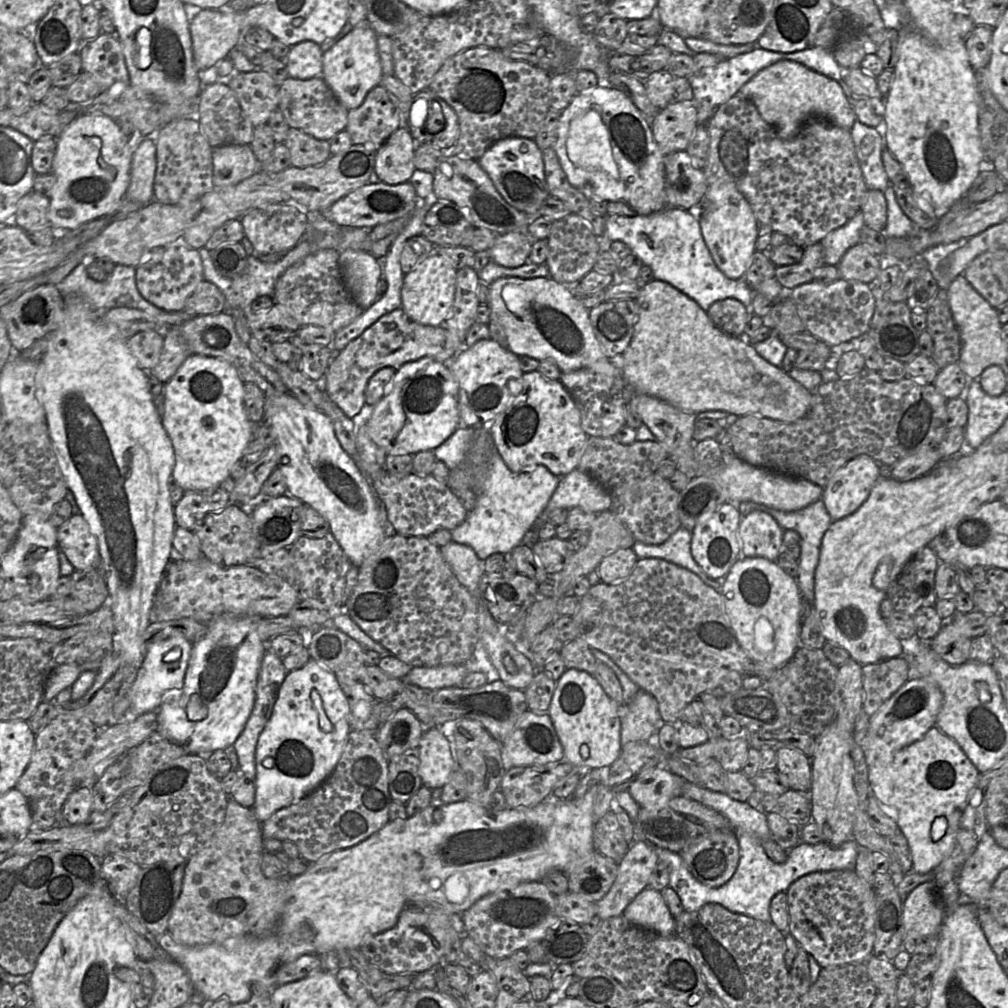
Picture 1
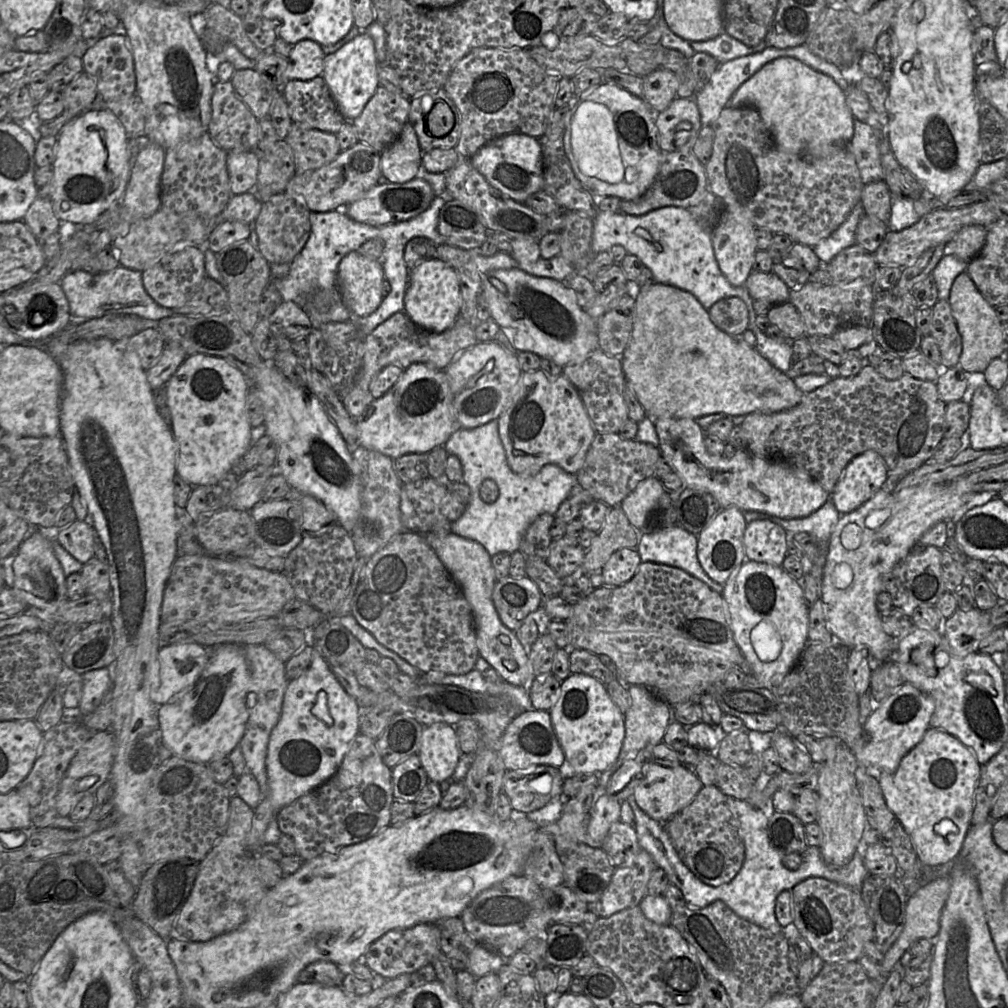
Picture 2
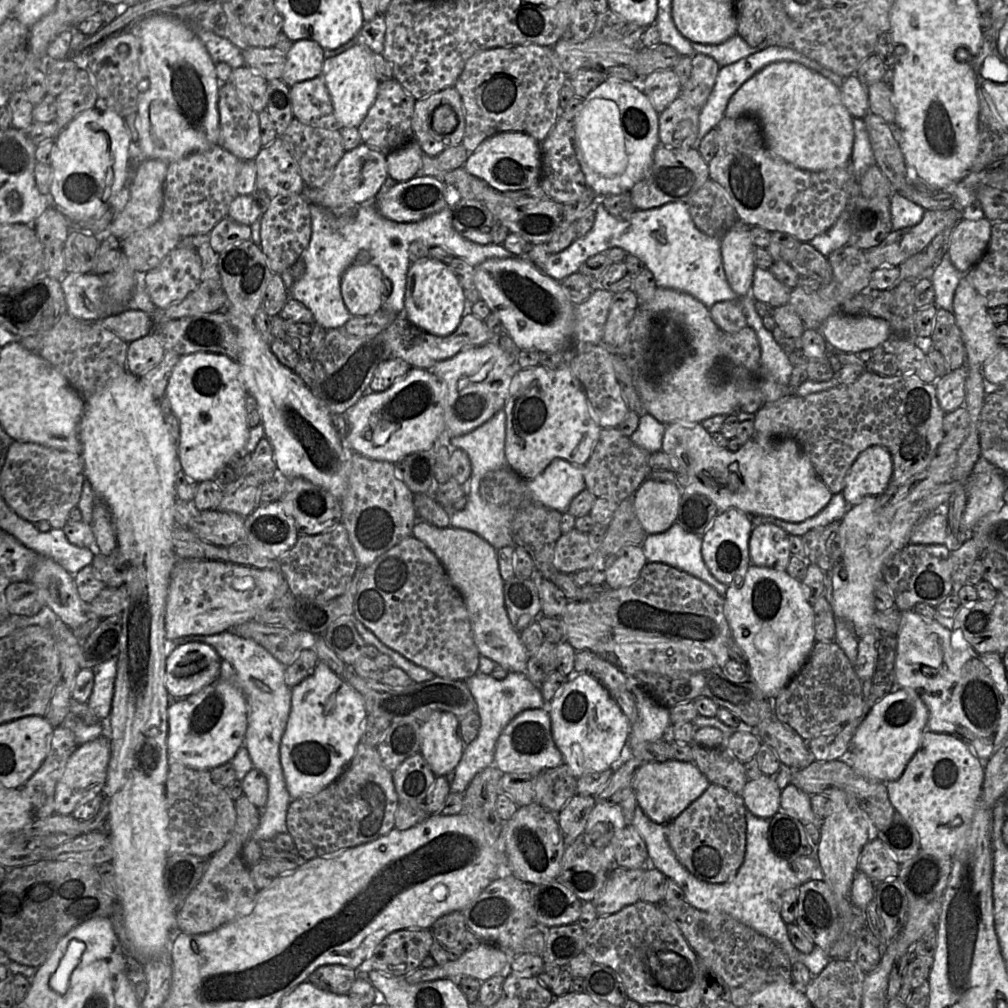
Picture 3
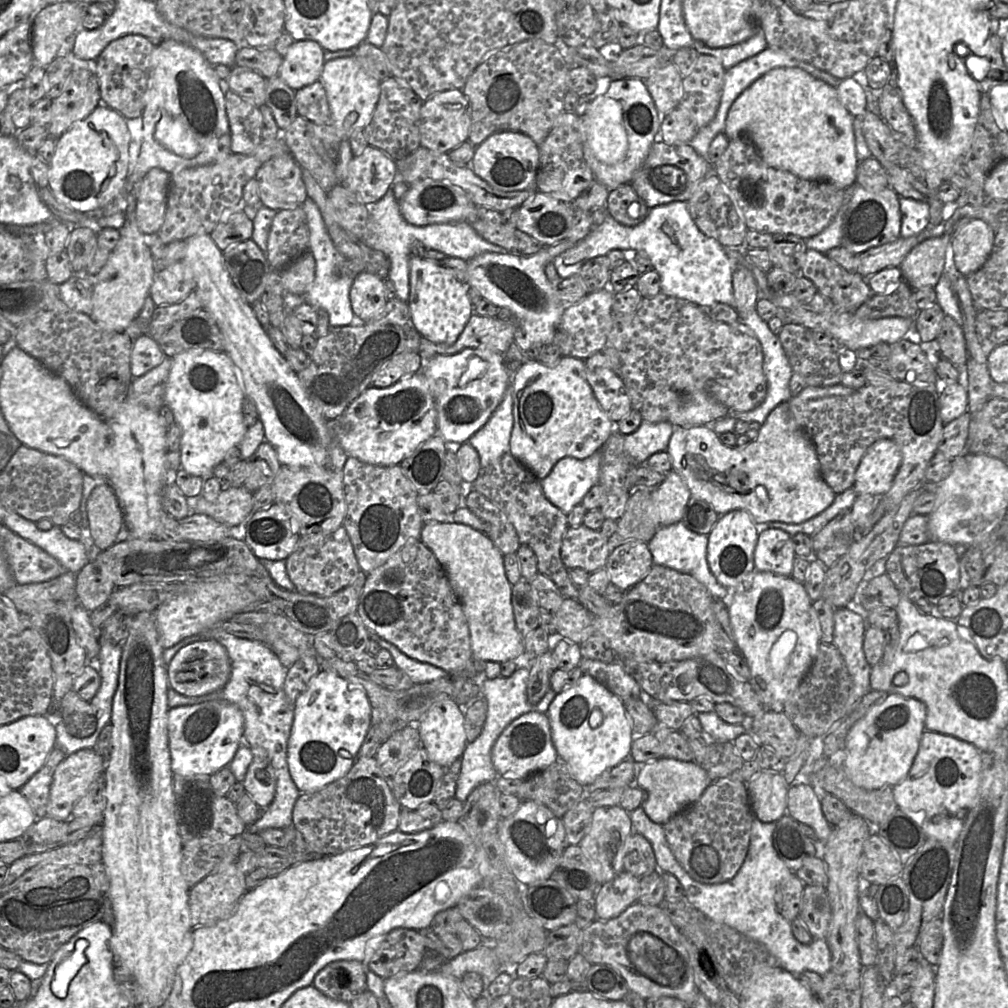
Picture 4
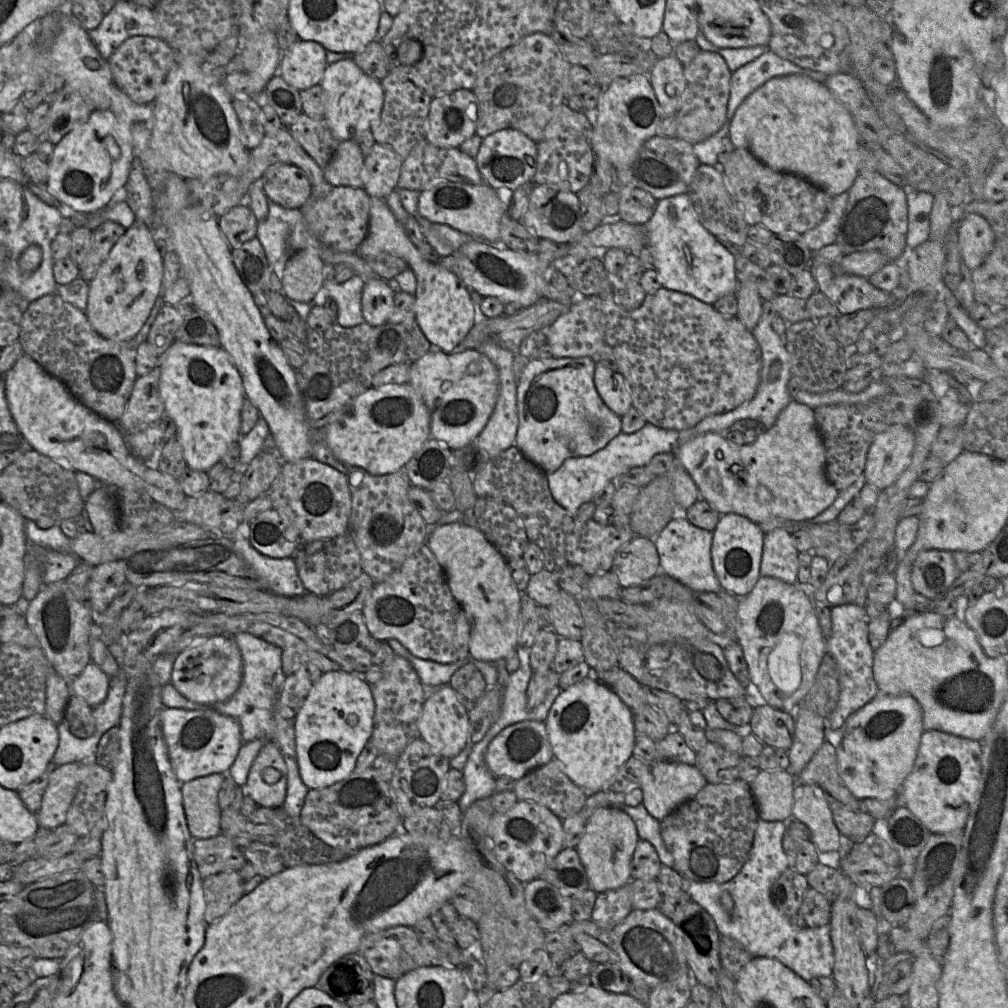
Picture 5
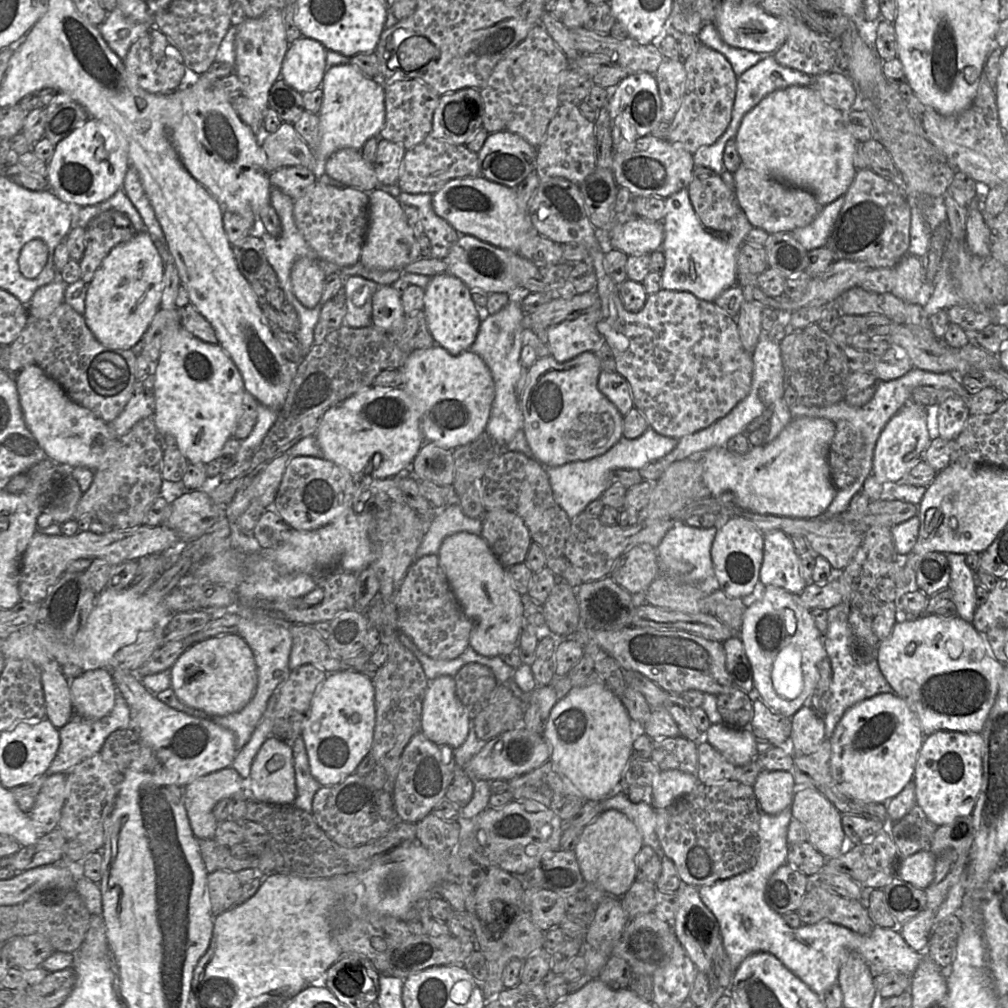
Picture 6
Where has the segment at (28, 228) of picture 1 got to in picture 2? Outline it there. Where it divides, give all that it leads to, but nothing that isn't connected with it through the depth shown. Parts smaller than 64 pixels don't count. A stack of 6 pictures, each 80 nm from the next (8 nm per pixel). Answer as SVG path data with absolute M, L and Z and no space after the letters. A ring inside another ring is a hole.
M37 197L27 210L23 222L36 238L58 233L62 223L55 215L47 197Z

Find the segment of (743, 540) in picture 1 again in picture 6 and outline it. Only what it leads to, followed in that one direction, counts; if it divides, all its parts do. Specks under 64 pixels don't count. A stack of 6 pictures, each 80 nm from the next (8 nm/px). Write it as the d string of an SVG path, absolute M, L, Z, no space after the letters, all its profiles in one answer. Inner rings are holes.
M782 531L764 535L764 558L760 569L760 582L800 595L807 587L800 574L799 554L790 536Z

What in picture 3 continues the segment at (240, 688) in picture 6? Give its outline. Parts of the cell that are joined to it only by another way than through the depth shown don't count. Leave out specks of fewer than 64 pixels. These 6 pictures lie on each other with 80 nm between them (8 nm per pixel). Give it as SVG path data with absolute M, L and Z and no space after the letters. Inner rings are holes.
M201 642L175 647L166 658L165 686L172 699L199 692L220 677L221 658L214 648Z

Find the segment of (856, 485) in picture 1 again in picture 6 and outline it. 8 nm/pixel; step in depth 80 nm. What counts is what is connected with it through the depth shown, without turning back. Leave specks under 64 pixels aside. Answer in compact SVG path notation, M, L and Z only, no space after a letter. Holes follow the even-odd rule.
M908 401L886 424L874 450L872 474L885 486L902 482L910 470L924 459L932 439L926 407Z

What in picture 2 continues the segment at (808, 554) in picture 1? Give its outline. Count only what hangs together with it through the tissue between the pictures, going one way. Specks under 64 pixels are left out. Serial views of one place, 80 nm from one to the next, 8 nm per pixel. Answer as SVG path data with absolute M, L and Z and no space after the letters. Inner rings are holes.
M829 499L822 507L809 516L784 519L758 511L744 512L747 523L758 519L769 519L782 526L790 535L799 532L813 534L818 540L829 541L841 514Z

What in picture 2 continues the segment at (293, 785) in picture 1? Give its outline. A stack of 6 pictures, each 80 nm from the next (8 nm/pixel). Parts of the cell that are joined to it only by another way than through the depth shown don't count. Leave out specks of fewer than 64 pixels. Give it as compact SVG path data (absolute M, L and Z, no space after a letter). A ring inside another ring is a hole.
M313 648L313 658L308 669L298 678L288 681L279 721L270 734L266 757L268 790L254 809L252 829L247 837L250 852L260 855L260 848L265 845L265 830L270 820L276 817L282 808L319 787L337 772L354 739L360 733L360 711L358 702L344 690L327 661Z

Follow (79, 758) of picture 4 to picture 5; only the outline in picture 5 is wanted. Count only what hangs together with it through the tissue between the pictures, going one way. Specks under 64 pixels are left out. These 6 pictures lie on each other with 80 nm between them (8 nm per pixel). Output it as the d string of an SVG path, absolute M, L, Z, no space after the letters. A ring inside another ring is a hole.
M81 762L57 766L45 790L40 810L35 814L41 830L54 830L66 822L71 803L81 781L88 774L88 764Z

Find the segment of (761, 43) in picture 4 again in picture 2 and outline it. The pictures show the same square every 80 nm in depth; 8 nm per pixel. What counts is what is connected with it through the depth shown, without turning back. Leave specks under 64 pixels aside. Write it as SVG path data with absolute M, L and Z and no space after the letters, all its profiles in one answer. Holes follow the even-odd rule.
M722 33L713 39L693 41L689 42L689 44L695 52L705 52L714 57L719 64L761 52L769 47L765 41L760 42L756 46L747 46L726 33Z

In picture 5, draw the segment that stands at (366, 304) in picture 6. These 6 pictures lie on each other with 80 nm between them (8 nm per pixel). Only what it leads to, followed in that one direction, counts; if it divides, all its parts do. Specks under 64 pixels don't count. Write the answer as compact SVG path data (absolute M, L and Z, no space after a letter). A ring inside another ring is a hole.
M324 263L323 285L312 303L313 305L324 306L327 299L332 299L338 307L335 323L342 327L360 325L365 322L361 308L365 282L359 275L354 275L344 283L337 284L331 280L333 266Z

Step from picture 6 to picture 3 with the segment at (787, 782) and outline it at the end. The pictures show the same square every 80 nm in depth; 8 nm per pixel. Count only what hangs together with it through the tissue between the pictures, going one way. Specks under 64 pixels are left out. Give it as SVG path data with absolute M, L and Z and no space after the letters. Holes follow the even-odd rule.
M766 775L748 781L742 792L747 810L758 818L769 820L780 811L780 796L781 790L774 777Z

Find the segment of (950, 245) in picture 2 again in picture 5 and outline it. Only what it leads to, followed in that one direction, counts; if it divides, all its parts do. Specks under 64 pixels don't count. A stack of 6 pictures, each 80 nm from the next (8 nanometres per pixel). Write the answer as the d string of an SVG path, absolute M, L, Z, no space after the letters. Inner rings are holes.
M975 213L966 214L955 233L963 260L972 273L992 251L995 234L988 221Z

